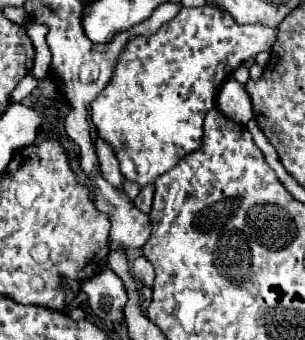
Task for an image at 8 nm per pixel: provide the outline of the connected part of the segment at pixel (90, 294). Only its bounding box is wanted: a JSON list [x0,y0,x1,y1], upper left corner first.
[80,267,128,323]

